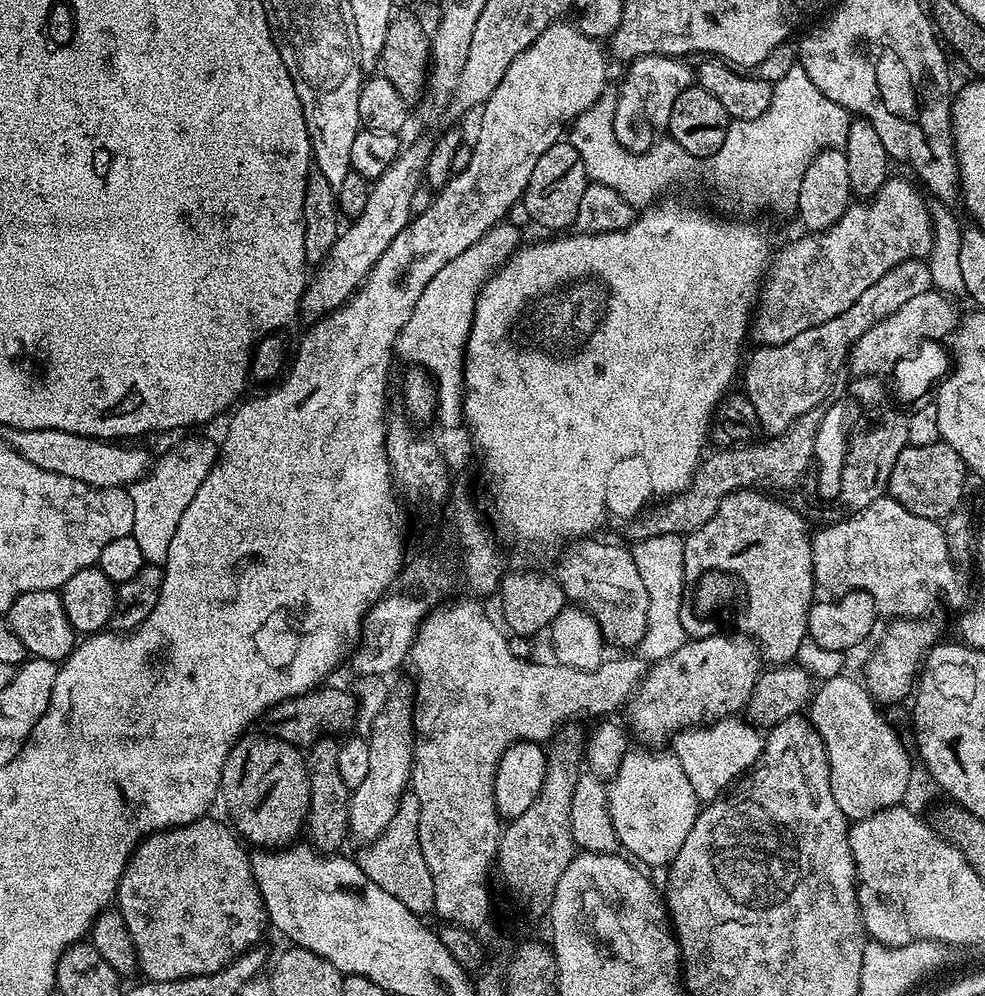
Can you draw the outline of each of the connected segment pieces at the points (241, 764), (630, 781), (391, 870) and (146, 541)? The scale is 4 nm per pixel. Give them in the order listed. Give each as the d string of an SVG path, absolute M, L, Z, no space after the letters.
M245 734L232 745L222 766L219 795L232 815L235 831L260 850L280 850L291 845L309 819L308 765L301 749L277 736Z
M633 747L622 758L607 791L609 816L617 832L619 847L632 860L653 866L671 865L678 850L682 850L682 842L686 842L686 834L690 834L698 811L694 788L678 757L668 750Z
M405 792L400 800L400 809L390 818L390 826L382 830L377 840L368 844L364 852L358 856L360 869L386 894L394 894L406 910L417 914L431 913L434 909L434 878L430 878L430 866L426 866L426 858L422 858L422 846L418 842L418 826L420 825L420 803L411 792Z
M196 434L185 435L188 436L185 440L180 440L173 448L166 449L157 460L155 457L154 463L149 467L146 475L131 485L130 495L134 502L132 537L134 542L138 542L145 561L149 564L163 565L166 554L170 550L170 538L174 538L174 530L178 526L178 522L182 522L182 514L186 514L186 506L190 506L194 494L198 494L198 486L202 486L202 482L206 482L206 474L210 474L216 461L217 441L215 439L212 441L208 436L192 435Z

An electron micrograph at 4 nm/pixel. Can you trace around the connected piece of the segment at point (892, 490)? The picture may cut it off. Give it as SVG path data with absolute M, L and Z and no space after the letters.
M946 443L935 444L934 446L914 446L909 444L898 454L898 462L894 462L894 474L890 474L887 495L892 496L910 514L918 514L918 518L930 518L937 522L943 522L961 507L960 499L964 496L964 476L966 469L962 458L953 448Z

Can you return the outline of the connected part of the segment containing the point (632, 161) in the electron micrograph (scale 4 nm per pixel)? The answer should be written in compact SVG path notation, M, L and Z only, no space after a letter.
M615 95L601 96L594 106L587 108L572 121L566 140L574 146L574 150L578 150L582 166L586 166L586 174L591 183L605 184L610 186L610 190L618 190L618 194L622 194L626 202L640 210L659 201L671 184L690 179L699 170L701 161L682 150L682 146L678 146L678 142L671 138L657 140L648 152L627 152L614 134L612 123L615 109Z

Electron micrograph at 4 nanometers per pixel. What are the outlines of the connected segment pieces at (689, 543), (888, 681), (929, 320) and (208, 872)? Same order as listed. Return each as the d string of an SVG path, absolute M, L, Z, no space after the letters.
M745 490L730 494L718 508L718 514L706 522L697 532L687 533L684 542L684 597L682 598L682 626L687 630L689 637L714 636L725 630L735 630L737 633L751 636L756 641L760 655L769 665L787 665L795 661L798 648L803 640L808 638L808 615L814 603L812 588L814 589L814 577L812 575L812 532L808 524L788 504L780 500L771 500L771 495L760 490Z
M896 618L889 624L892 625L885 630L884 637L875 641L872 656L862 673L864 687L872 699L881 705L896 704L907 696L909 699L922 671L925 656L941 639L940 628L932 618Z
M929 290L918 294L918 298L910 298L894 314L890 314L882 322L870 326L862 338L858 338L852 345L850 353L850 368L856 376L880 376L891 373L898 361L911 354L925 341L943 341L955 333L961 319L961 313L956 313L956 308L951 299L943 292Z
M212 819L195 820L189 824L183 824L180 828L165 828L163 832L154 832L150 836L143 837L140 845L132 851L127 866L124 867L120 886L116 889L118 910L122 914L122 918L126 918L130 938L136 947L136 963L139 971L141 973L144 971L148 980L184 980L187 976L209 976L222 970L227 964L237 960L242 953L261 943L260 935L263 934L264 928L266 929L266 913L256 879L252 873L249 853L247 851L244 853L245 845L242 843L241 837L227 823L225 823L226 825L219 824L218 821Z

